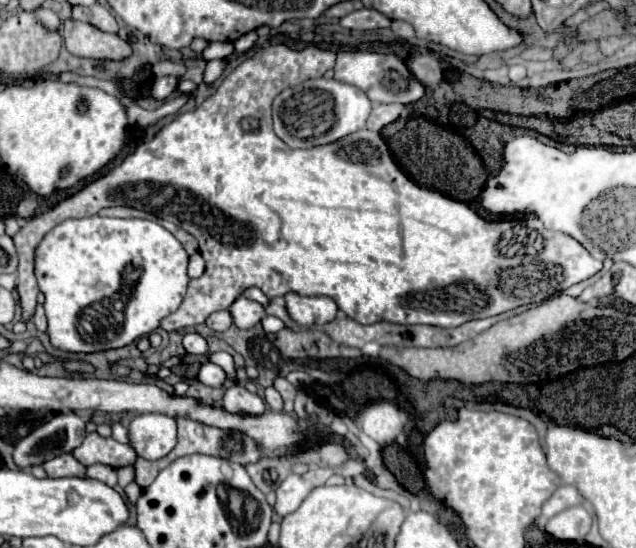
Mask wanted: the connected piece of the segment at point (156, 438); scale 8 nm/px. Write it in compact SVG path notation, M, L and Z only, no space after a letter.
M141 414L129 424L131 448L145 460L161 460L177 444L177 422L163 414Z

